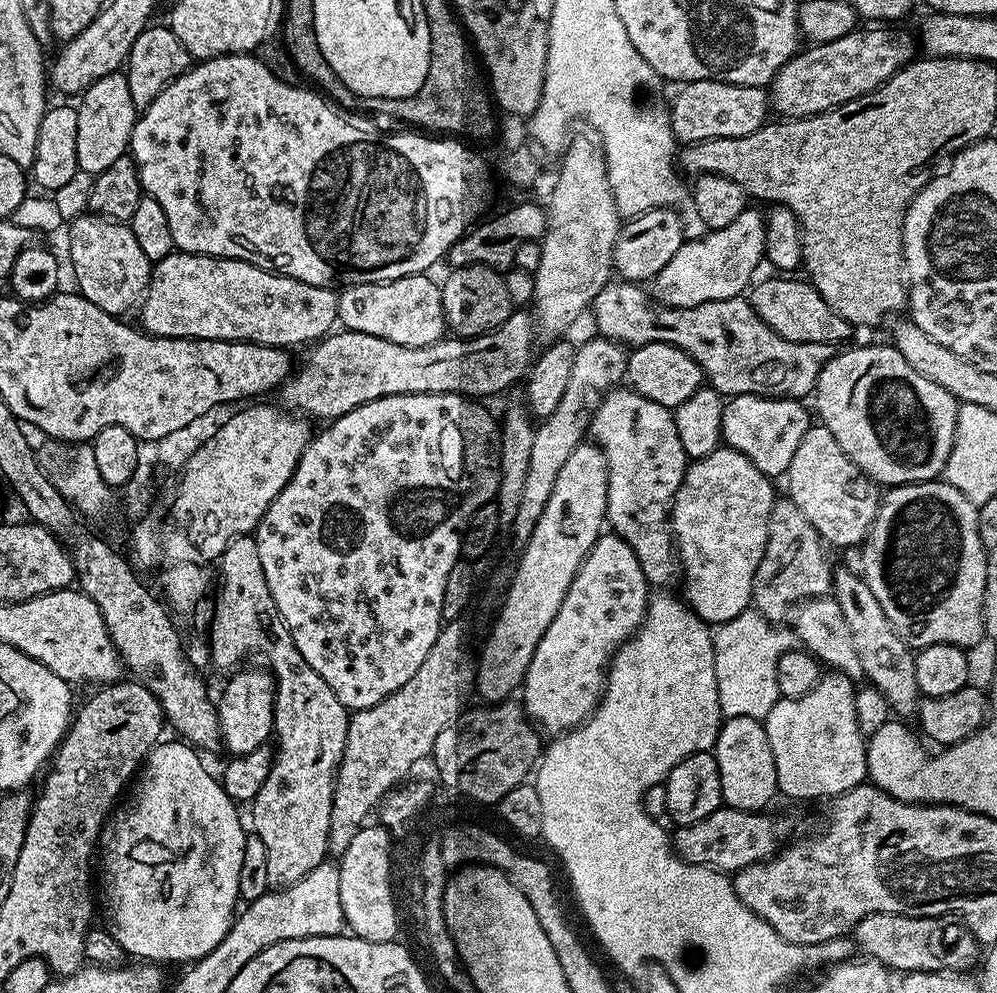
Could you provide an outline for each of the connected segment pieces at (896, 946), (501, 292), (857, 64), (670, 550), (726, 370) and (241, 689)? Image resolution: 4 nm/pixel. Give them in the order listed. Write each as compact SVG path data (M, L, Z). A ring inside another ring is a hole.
M879 912L862 918L862 922L856 924L854 939L865 957L877 960L889 970L897 968L900 974L968 972L971 964L976 959L981 959L981 945L959 923L949 923L952 924L949 928L944 924L947 923L943 919L931 916L903 916L897 912Z
M469 266L449 271L448 281L443 281L440 289L444 318L449 329L457 337L471 338L491 332L506 318L511 316L514 305L507 294L504 277L497 269L483 266Z
M868 26L868 29L857 30L842 38L834 38L834 42L812 44L797 51L791 60L780 67L770 85L770 104L784 118L801 116L817 116L820 112L828 112L831 108L839 108L841 104L856 100L878 86L882 86L899 68L911 64L918 52L918 40L915 35L904 32L899 36L896 32L887 32L884 26Z
M617 386L605 395L595 412L592 413L590 425L591 439L606 454L608 467L608 494L606 496L606 524L615 535L621 536L634 550L638 562L642 566L642 574L646 574L649 585L656 590L664 590L667 584L677 583L678 553L676 541L672 539L672 526L669 523L672 503L684 475L688 469L690 458L686 450L682 450L682 442L678 439L678 426L674 426L674 418L669 409L658 402L650 402L650 398L642 398L642 394L632 391L628 386Z
M611 280L597 294L594 306L610 318L614 328L626 325L622 337L623 343L629 347L652 345L654 342L672 344L680 348L704 371L704 379L715 388L721 396L774 396L777 398L811 397L816 390L816 383L821 370L830 362L834 355L833 345L818 342L790 342L782 339L777 332L770 330L762 318L752 308L747 299L735 296L729 300L702 302L694 307L666 307L654 301L653 297L643 289L643 285L635 281Z
M241 667L233 671L216 704L216 720L220 723L220 739L223 751L232 756L245 756L250 750L268 744L274 732L274 706L276 705L276 681L271 671Z

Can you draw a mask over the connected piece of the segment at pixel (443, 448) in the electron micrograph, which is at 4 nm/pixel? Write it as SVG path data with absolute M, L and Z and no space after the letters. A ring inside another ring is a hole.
M456 392L398 394L366 402L346 415L339 416L337 420L321 427L324 429L321 432L319 429L309 440L282 494L274 498L256 528L254 535L258 546L258 562L262 562L266 586L270 586L274 606L278 606L278 614L282 614L286 622L290 638L294 638L294 646L298 646L298 654L302 654L302 658L310 662L322 682L326 682L326 686L334 690L338 702L342 702L349 710L374 706L382 698L410 682L410 678L418 674L418 666L422 666L426 654L430 654L430 646L434 646L438 638L442 627L442 594L446 594L446 578L450 575L450 570L454 570L456 561L461 559L460 539L464 536L464 528L473 514L483 504L489 503L500 488L496 457L498 420L480 404L483 403L467 396L459 396Z

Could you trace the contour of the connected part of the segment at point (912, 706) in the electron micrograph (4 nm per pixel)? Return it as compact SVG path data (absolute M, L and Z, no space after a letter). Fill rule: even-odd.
M843 566L837 567L832 573L832 592L850 626L850 638L854 638L854 650L858 650L858 662L862 662L867 683L879 689L897 717L915 717L922 697L916 677L916 657L908 641L886 618L886 610L882 610L863 576L855 576Z

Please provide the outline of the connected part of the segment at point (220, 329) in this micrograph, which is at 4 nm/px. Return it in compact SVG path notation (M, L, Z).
M173 250L166 258L153 263L148 293L144 295L138 315L143 331L151 336L185 336L187 340L245 340L291 349L292 344L308 346L333 331L338 320L337 299L337 293L332 288L298 282L289 276L262 270L245 260Z

